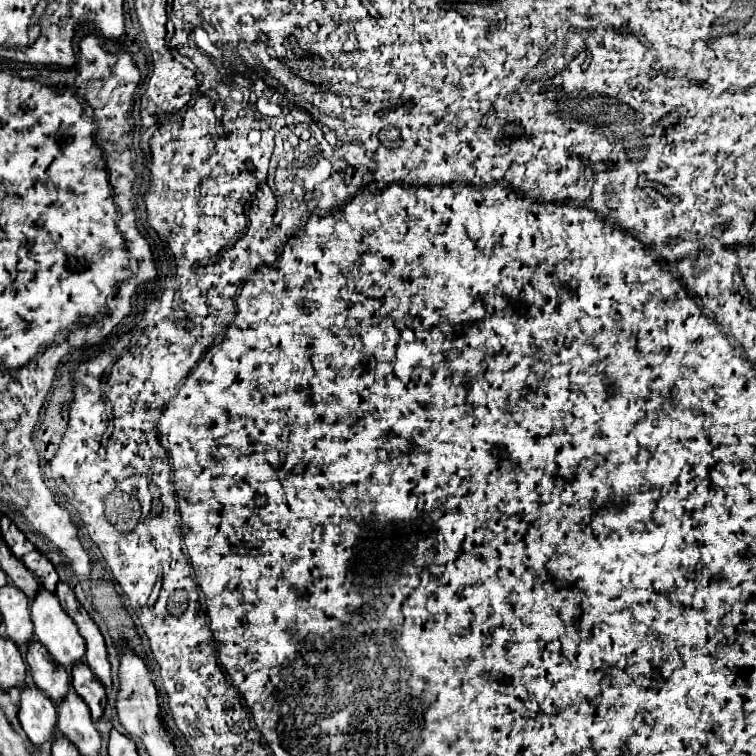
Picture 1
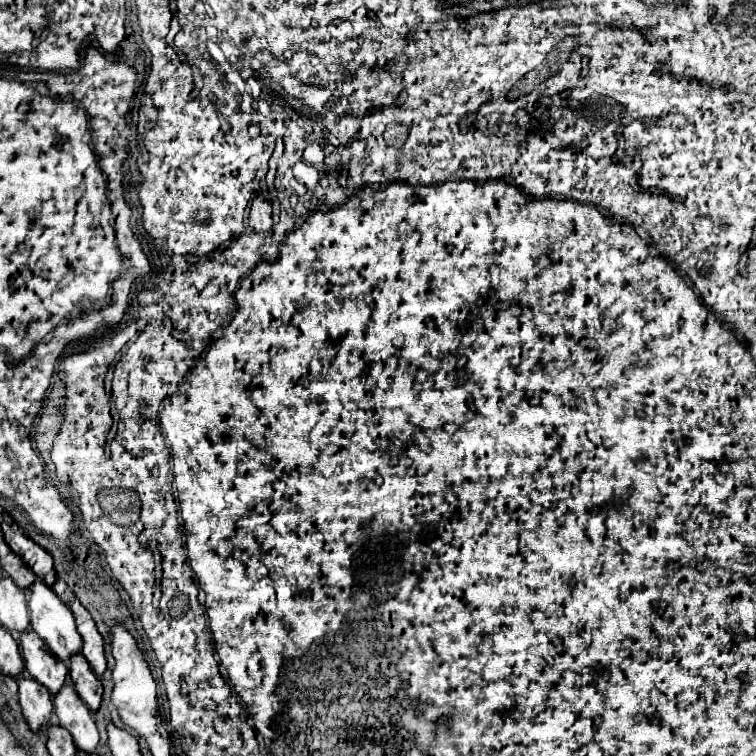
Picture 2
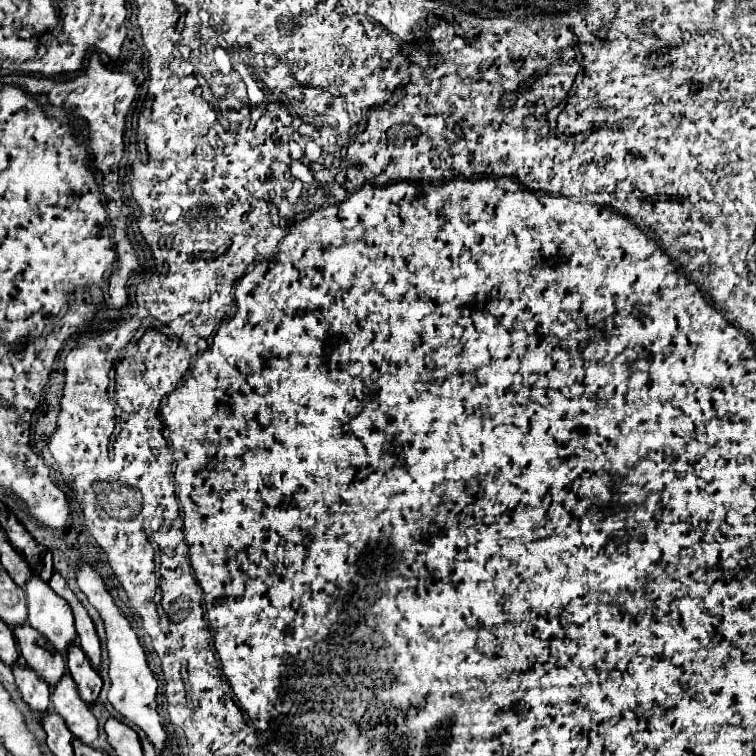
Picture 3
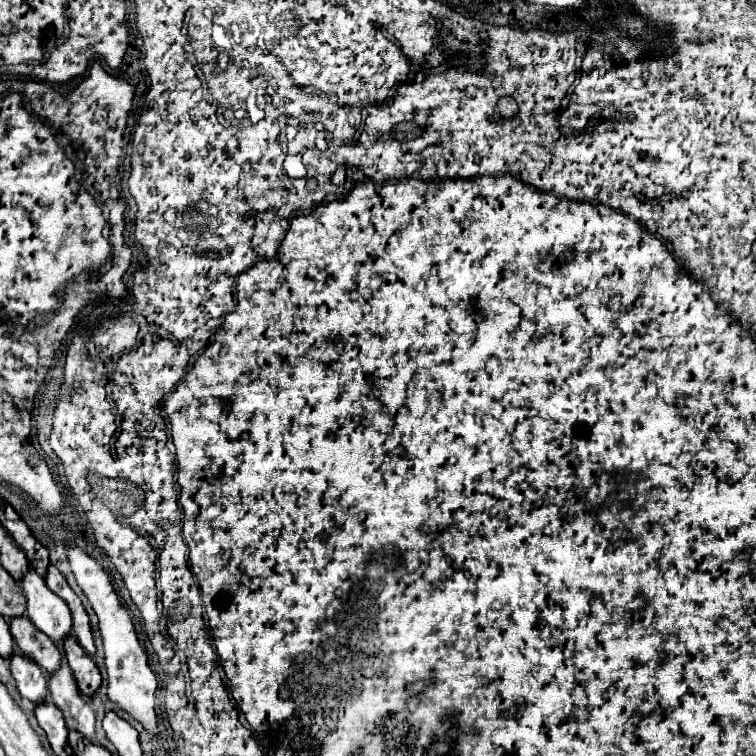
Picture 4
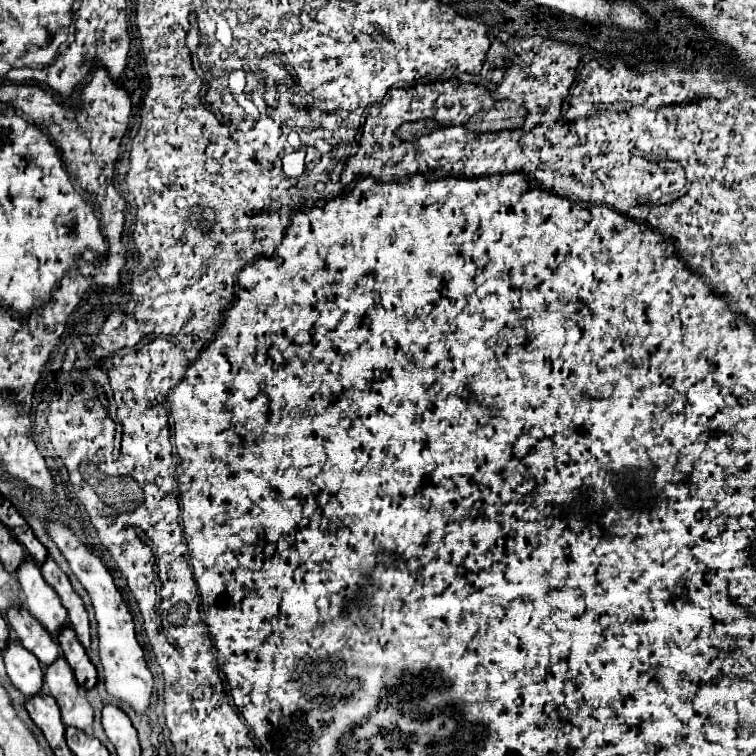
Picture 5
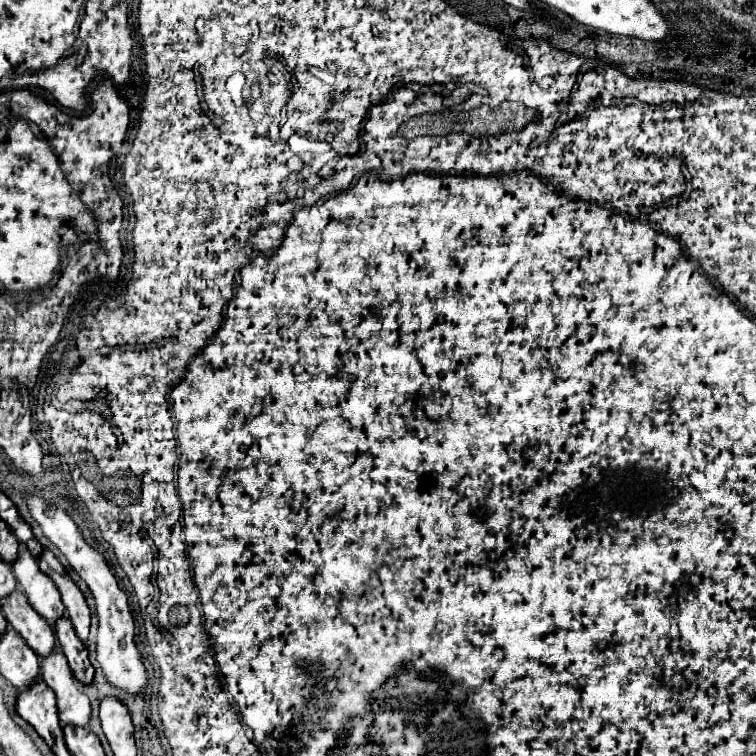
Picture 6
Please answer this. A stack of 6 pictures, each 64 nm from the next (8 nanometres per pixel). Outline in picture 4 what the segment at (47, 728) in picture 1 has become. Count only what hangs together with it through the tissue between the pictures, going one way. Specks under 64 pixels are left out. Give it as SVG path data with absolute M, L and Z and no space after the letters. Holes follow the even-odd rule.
M14 654L10 658L10 670L12 670L12 678L24 698L28 698L34 704L46 700L48 680L32 660L28 660L20 654Z

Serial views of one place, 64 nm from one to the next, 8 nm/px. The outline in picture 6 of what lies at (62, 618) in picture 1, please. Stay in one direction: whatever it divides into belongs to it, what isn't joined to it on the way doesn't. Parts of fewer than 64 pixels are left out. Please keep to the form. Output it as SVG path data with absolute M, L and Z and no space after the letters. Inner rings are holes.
M20 544L20 556L12 564L12 572L18 580L24 596L28 598L30 606L50 626L54 626L56 620L64 616L64 606L62 606L62 600L60 600L60 592L54 586L54 582L44 572L40 572L38 560L28 552L28 548L24 548L24 544Z

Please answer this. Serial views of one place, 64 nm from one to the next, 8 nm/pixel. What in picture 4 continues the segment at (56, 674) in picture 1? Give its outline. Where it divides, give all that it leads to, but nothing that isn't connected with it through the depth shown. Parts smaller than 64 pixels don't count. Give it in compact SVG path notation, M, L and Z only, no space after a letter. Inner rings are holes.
M26 616L12 620L10 632L16 640L20 654L36 662L44 670L44 674L50 676L60 668L62 654L58 646L48 636L44 636L34 624L30 624Z

